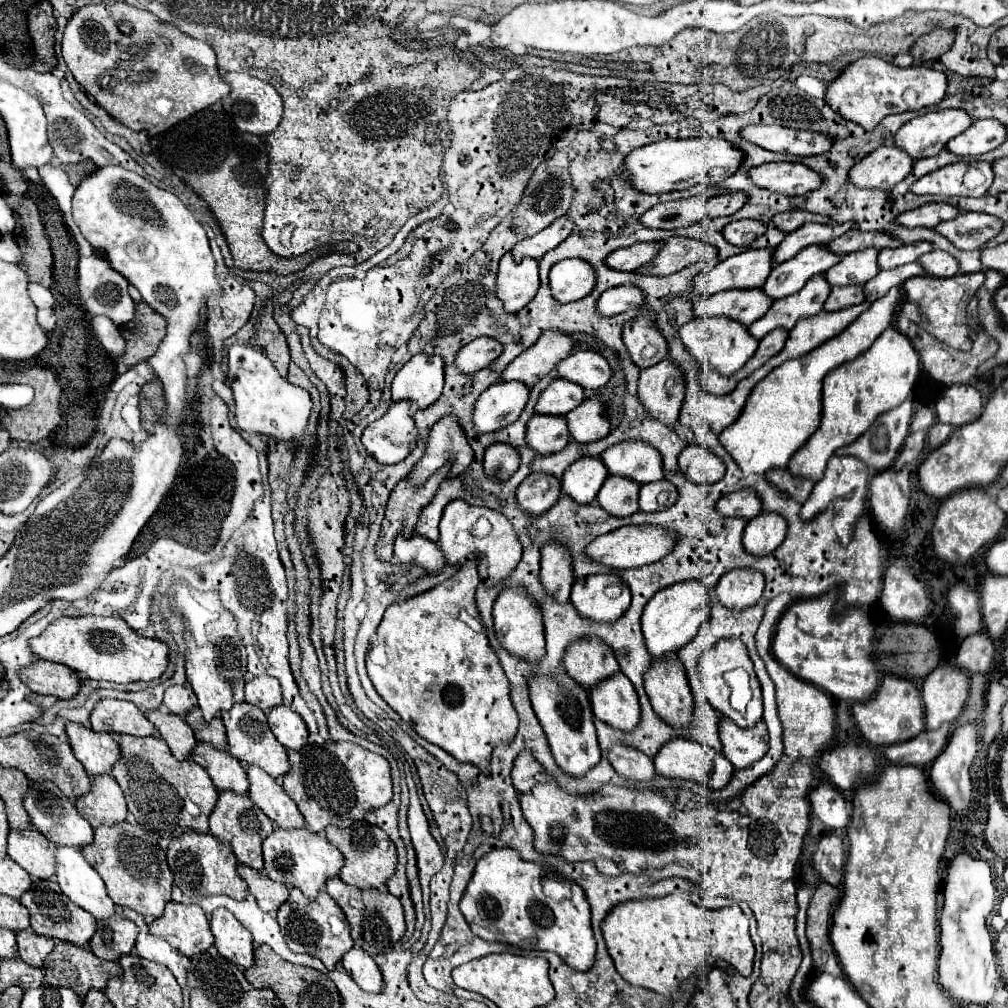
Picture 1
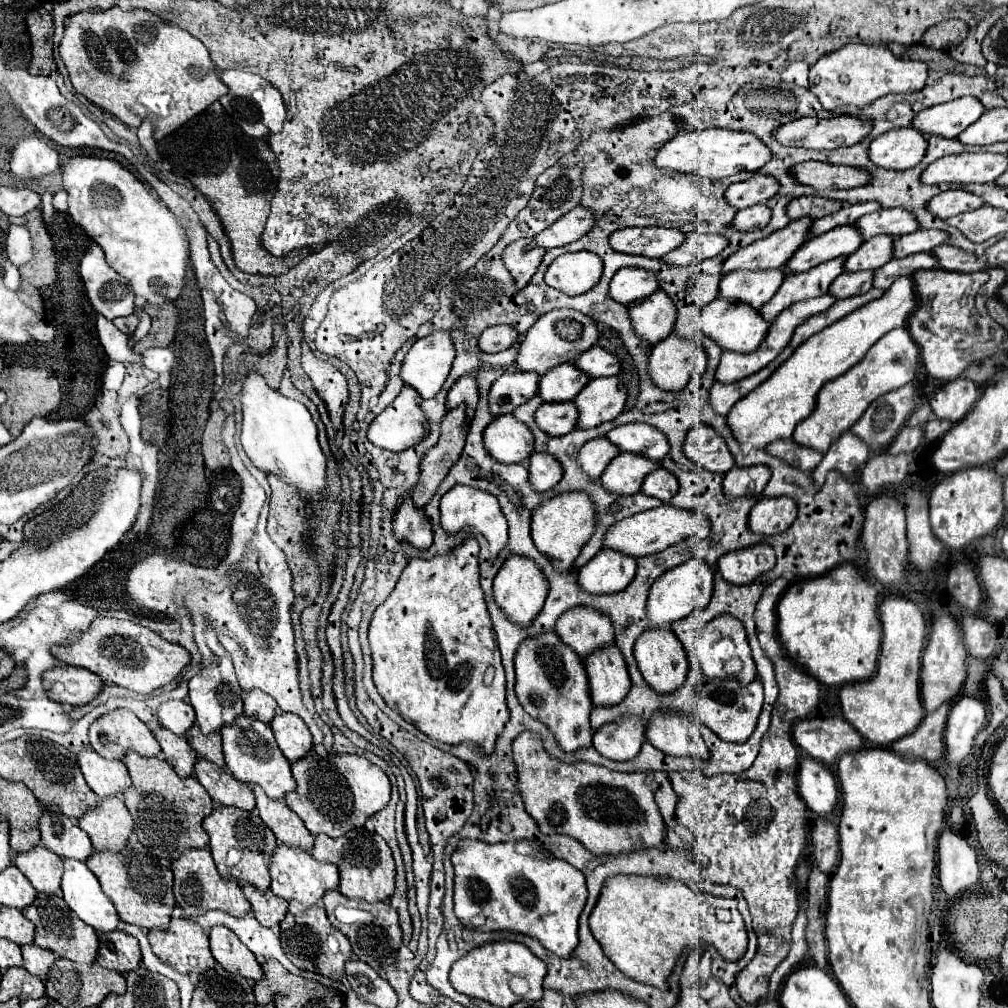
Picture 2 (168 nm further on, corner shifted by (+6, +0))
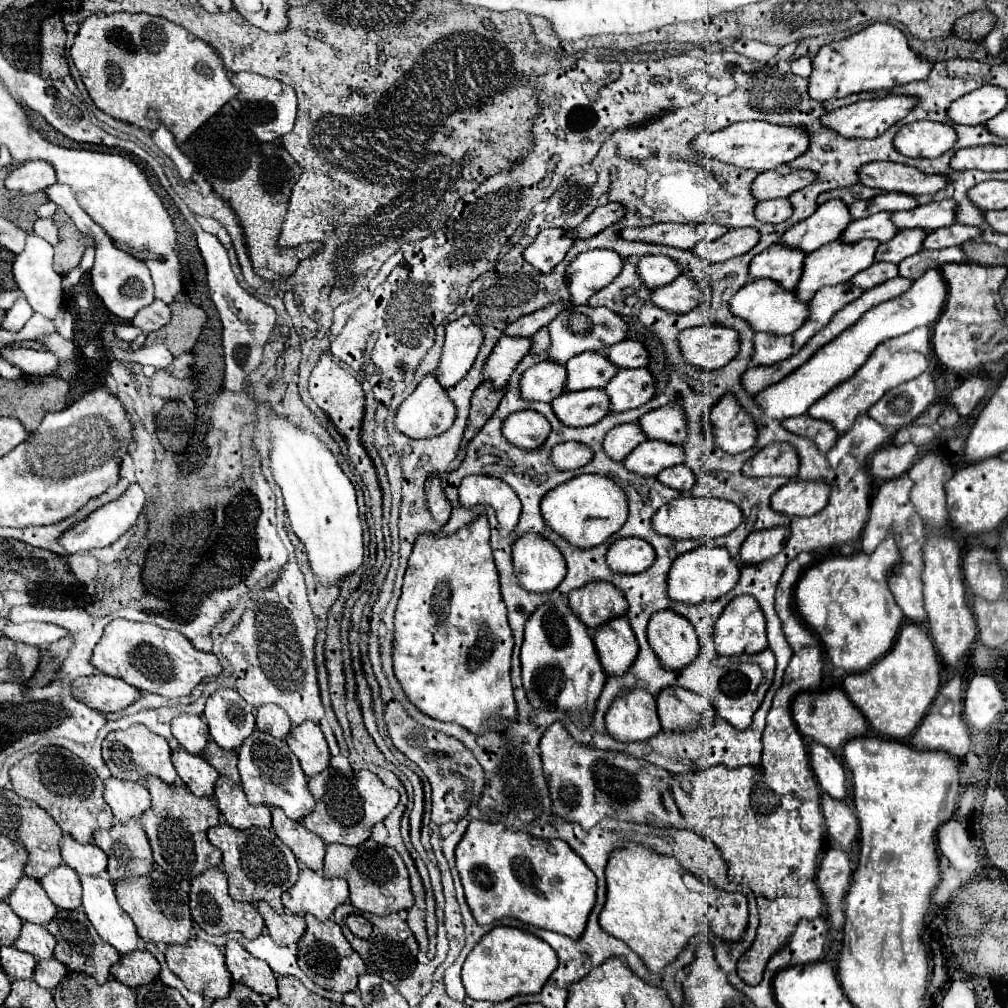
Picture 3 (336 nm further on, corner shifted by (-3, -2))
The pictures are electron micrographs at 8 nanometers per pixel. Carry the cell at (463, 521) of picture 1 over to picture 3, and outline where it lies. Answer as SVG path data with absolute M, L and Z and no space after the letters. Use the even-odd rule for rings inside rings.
M482 474L466 476L458 492L462 506L470 508L474 504L490 504L496 510L502 536L508 536L516 528L522 504L516 492L504 480Z

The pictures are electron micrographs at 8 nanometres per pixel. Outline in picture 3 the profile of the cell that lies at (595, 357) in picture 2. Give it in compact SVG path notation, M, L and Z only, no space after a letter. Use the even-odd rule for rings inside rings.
M622 340L622 342L618 342L616 346L610 348L608 358L618 368L640 368L640 366L648 366L650 354L648 354L648 350L644 348L642 342Z

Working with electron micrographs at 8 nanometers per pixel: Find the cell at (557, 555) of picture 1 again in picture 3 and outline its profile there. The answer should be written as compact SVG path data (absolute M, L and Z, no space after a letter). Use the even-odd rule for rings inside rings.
M580 474L550 490L542 500L542 516L546 524L570 544L592 548L618 532L628 520L628 498L616 480L604 474Z

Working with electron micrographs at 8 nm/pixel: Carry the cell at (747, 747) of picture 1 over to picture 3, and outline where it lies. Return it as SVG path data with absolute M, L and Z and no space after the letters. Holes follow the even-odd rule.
M770 648L758 654L740 654L740 656L716 656L708 670L706 694L702 694L708 702L714 704L716 714L722 720L728 720L734 728L748 728L752 724L752 716L760 706L766 690L770 688L774 678L774 654Z

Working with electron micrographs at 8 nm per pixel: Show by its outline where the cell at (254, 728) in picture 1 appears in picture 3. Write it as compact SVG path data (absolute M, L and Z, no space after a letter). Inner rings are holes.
M256 730L244 744L240 746L238 752L238 770L242 776L242 788L248 796L248 802L258 806L278 806L286 812L290 820L302 822L306 814L310 814L316 806L310 790L308 790L308 778L304 776L300 762L296 760L294 752L288 748L284 740L276 740L274 736Z

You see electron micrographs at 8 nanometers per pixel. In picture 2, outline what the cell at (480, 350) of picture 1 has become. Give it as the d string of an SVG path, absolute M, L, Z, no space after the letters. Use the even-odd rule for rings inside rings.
M493 326L493 328L487 328L479 340L477 340L477 346L481 352L501 352L509 346L513 346L517 342L517 334L515 330L511 330L509 326Z

